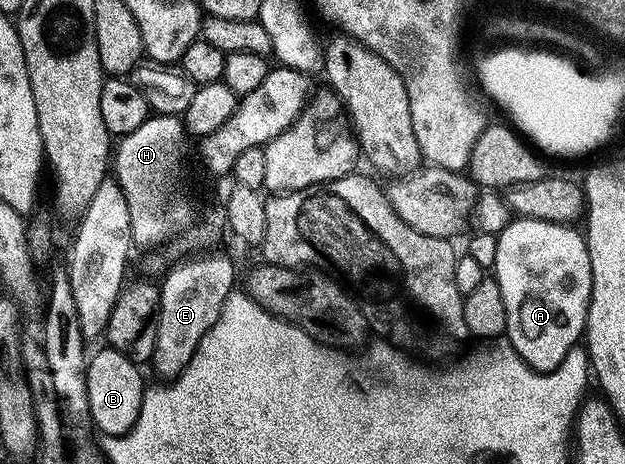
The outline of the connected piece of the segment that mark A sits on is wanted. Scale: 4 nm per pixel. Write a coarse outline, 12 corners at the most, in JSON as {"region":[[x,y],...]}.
{"region":[[517,216],[492,273],[504,337],[551,371],[582,341],[584,233]]}

